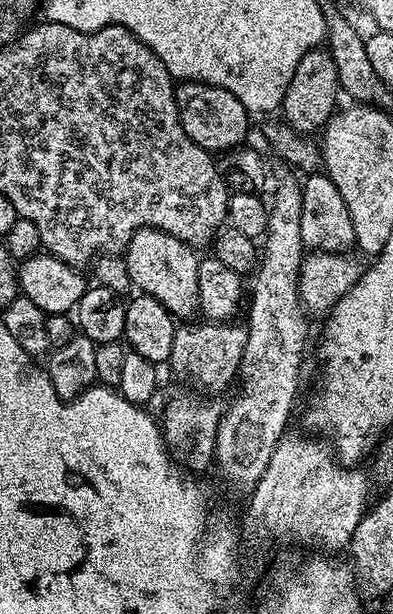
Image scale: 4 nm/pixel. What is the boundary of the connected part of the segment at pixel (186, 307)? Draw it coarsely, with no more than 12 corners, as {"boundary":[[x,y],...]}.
{"boundary":[[153,227],[123,252],[137,292],[197,314],[197,252]]}

